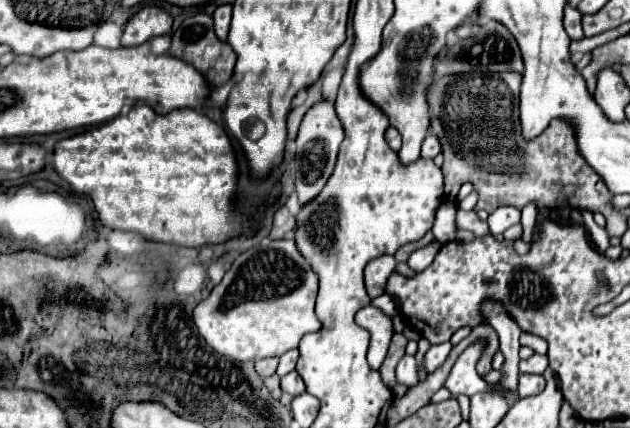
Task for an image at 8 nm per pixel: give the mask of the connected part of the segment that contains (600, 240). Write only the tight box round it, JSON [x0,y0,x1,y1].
[582,211,610,251]

